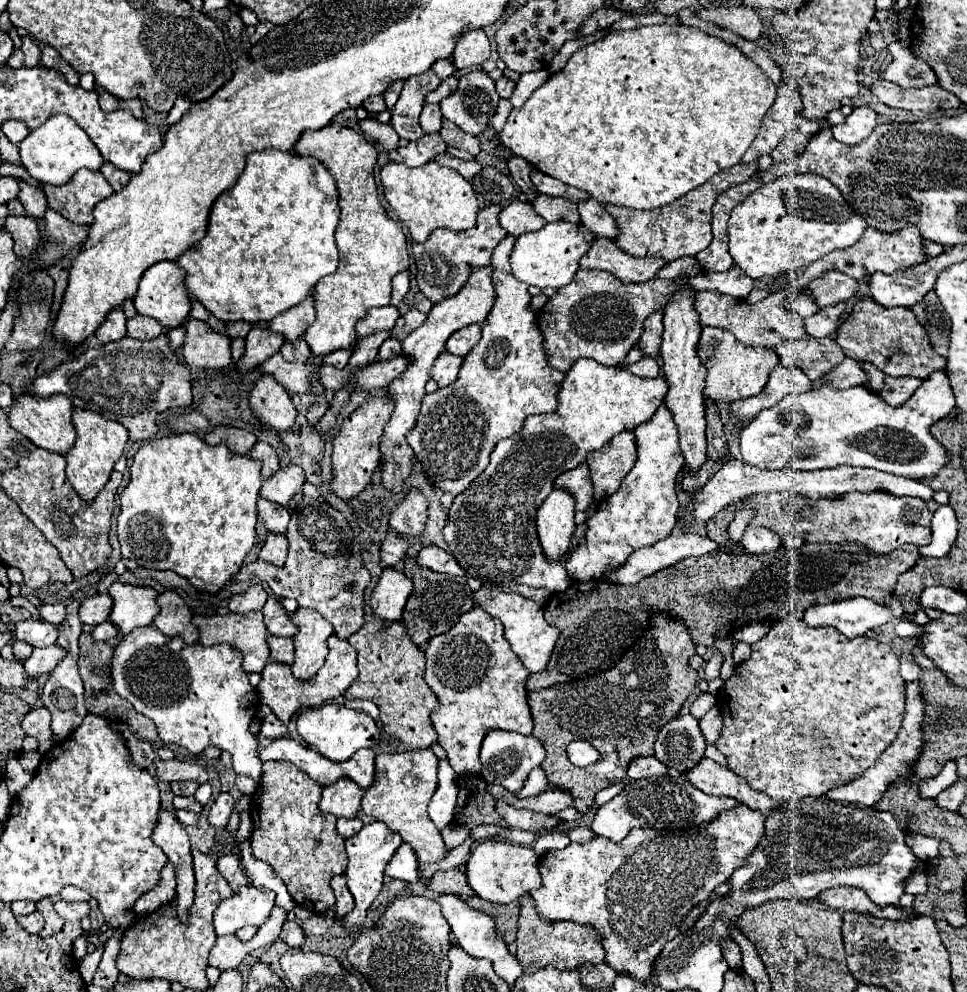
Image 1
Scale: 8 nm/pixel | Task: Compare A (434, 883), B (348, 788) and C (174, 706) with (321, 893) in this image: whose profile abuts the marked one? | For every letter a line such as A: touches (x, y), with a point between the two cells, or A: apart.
A: apart
B: touches (321, 810)
C: touches (261, 772)

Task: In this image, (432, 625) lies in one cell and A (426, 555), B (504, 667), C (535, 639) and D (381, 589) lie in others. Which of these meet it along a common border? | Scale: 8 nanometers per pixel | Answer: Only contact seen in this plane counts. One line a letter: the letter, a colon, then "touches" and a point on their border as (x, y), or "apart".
A: touches (436, 571)
B: touches (448, 629)
C: touches (472, 600)
D: touches (409, 594)

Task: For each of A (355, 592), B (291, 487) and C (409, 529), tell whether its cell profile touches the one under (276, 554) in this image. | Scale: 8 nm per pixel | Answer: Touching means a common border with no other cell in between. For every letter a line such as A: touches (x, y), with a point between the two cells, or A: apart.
A: touches (284, 561)
B: apart
C: apart

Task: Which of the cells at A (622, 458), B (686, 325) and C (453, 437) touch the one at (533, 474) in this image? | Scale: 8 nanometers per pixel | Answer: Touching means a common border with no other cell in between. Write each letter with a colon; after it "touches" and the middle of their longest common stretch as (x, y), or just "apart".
A: touches (606, 443)
B: touches (667, 388)
C: touches (515, 434)

